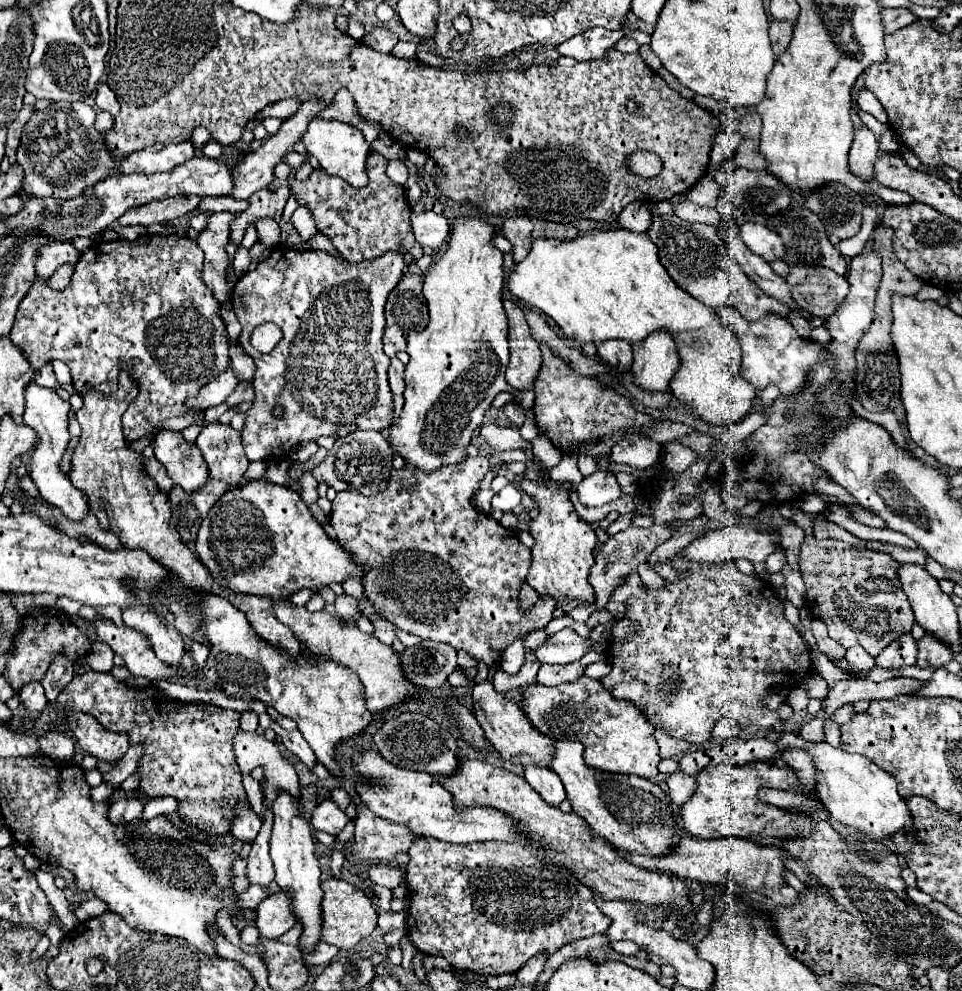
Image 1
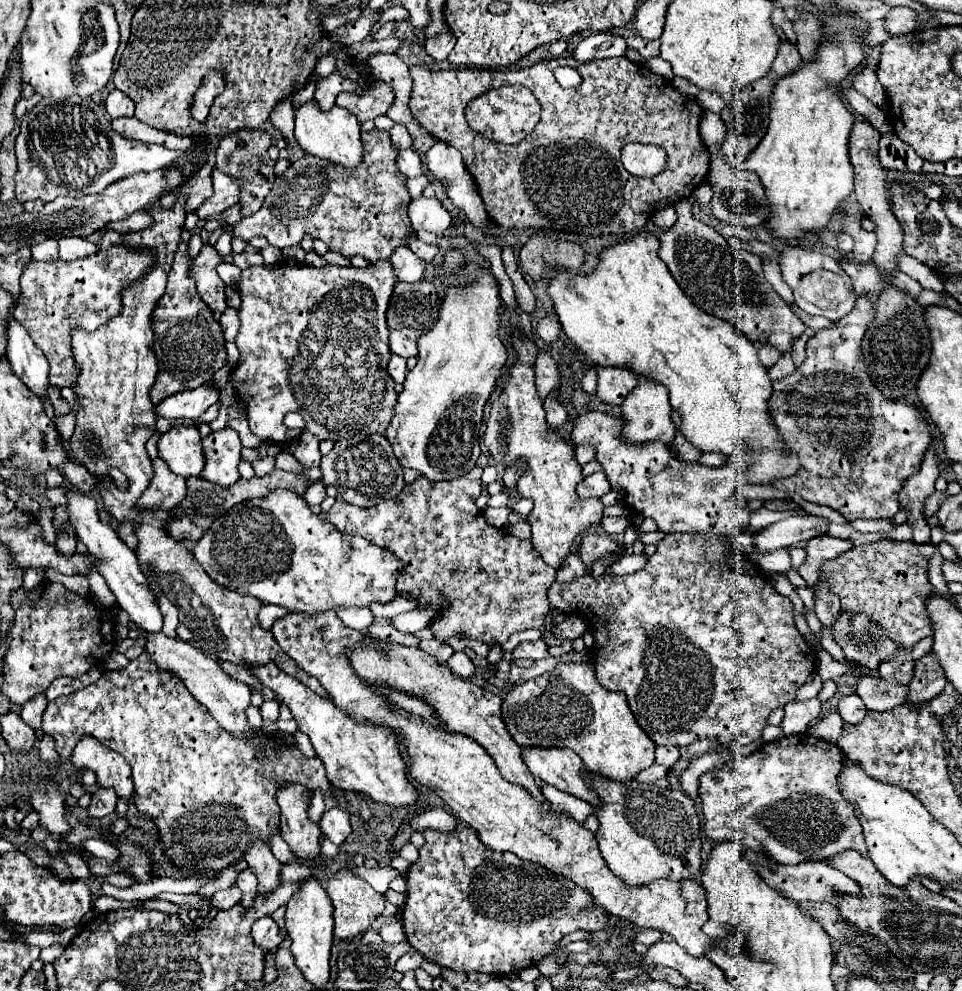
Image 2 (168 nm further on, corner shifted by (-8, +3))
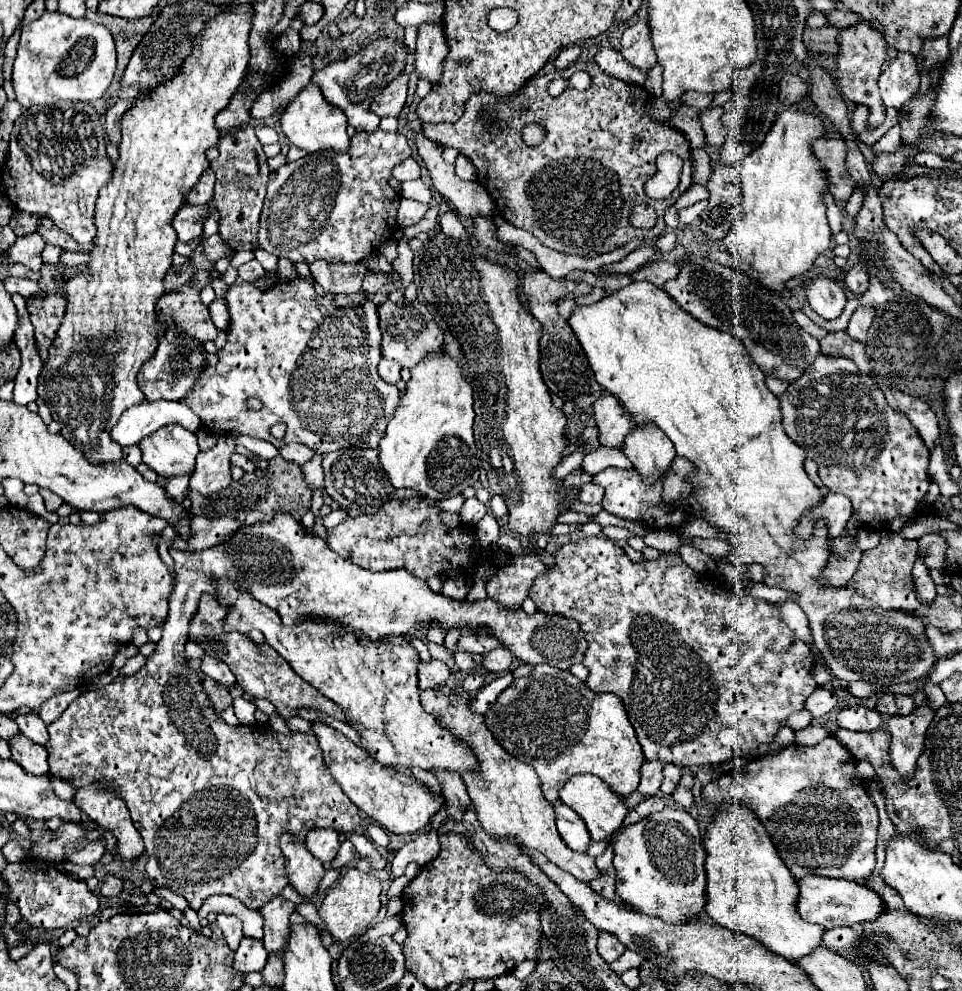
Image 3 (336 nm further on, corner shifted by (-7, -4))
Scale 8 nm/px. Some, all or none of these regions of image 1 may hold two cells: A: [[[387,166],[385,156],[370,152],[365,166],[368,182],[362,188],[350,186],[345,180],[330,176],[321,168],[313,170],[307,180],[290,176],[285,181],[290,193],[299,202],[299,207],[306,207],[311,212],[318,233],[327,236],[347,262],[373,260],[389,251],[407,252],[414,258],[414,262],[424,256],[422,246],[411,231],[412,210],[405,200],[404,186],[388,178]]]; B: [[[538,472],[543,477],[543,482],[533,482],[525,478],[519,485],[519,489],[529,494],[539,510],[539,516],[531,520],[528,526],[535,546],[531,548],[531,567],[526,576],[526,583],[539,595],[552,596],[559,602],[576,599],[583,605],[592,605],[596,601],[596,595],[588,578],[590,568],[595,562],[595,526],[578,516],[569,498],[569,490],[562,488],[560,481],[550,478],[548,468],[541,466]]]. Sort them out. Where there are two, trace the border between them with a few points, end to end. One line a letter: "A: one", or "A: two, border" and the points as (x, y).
A: one
B: one

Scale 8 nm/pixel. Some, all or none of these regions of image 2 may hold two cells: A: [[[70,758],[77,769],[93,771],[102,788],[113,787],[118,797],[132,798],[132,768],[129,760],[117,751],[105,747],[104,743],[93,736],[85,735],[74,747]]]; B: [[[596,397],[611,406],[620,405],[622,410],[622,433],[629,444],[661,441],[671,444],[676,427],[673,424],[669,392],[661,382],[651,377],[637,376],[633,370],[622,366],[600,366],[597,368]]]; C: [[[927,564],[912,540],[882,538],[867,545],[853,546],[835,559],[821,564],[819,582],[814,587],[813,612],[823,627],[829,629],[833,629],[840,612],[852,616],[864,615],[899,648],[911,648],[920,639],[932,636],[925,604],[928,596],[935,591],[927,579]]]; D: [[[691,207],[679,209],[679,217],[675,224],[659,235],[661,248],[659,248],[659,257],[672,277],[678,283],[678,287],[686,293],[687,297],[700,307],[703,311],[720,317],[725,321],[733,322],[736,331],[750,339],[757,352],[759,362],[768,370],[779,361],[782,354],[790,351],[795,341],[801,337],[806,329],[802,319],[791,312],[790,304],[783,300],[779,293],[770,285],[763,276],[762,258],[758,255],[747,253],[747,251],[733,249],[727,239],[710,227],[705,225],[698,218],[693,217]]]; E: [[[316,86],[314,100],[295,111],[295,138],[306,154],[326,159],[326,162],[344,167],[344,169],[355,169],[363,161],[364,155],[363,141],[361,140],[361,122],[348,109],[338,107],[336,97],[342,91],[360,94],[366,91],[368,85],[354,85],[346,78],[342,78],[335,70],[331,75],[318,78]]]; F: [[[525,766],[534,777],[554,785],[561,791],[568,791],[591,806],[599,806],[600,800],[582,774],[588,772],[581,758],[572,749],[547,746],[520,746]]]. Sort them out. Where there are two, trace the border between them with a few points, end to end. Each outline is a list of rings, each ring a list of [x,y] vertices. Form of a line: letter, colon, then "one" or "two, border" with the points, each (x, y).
A: one
B: two, border (638, 376), (636, 384), (624, 396), (621, 405)
C: two, border (819, 583), (822, 583), (835, 595), (839, 601), (841, 611)
D: two, border (752, 342), (756, 339), (767, 341), (777, 346), (782, 353)
E: two, border (313, 100), (323, 111), (335, 105)
F: one

